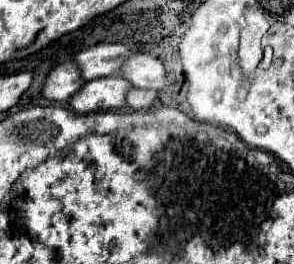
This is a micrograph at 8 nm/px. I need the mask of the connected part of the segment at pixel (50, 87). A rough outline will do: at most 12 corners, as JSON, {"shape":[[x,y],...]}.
{"shape":[[74,62],[50,70],[42,96],[68,98],[84,84]]}

